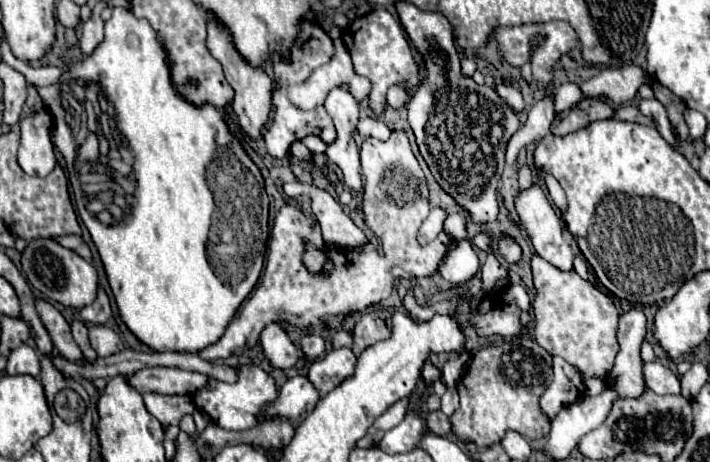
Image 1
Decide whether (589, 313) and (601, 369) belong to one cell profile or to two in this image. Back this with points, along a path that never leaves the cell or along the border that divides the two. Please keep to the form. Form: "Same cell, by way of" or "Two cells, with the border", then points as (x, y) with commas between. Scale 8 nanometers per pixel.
Same cell, by way of (597, 329), (597, 361)

